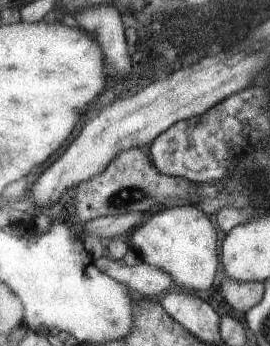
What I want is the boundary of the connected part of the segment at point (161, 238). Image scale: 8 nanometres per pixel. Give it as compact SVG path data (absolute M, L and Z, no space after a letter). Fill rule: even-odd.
M170 207L154 213L146 223L134 227L130 241L140 261L168 273L172 284L194 292L210 289L218 269L218 235L196 207Z

